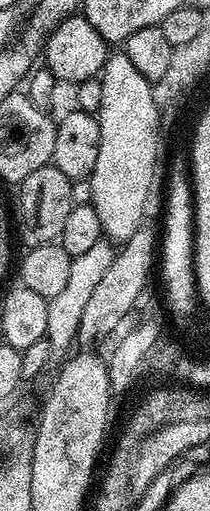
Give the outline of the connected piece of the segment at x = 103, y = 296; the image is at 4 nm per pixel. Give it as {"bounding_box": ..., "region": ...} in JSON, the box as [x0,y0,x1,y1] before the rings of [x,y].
{"bounding_box":[76,227,158,346],"region":[[[142,227],[114,252],[111,267],[107,267],[103,279],[99,279],[95,291],[91,291],[91,299],[83,307],[83,319],[79,319],[76,338],[78,342],[85,344],[82,346],[92,346],[89,345],[92,341],[97,341],[100,337],[105,337],[120,327],[121,320],[132,311],[133,304],[140,299],[141,292],[149,281],[149,272],[152,269],[154,272],[155,254],[158,249],[158,234],[156,232],[153,234],[148,227]]]}

